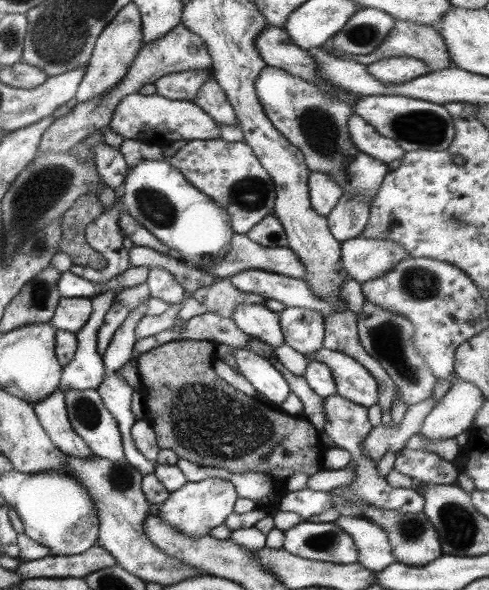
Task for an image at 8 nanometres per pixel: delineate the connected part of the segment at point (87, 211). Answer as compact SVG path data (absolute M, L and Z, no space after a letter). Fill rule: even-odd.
M83 194L60 218L60 240L56 251L66 253L74 265L101 269L106 260L84 240L84 229L103 211L93 194Z

